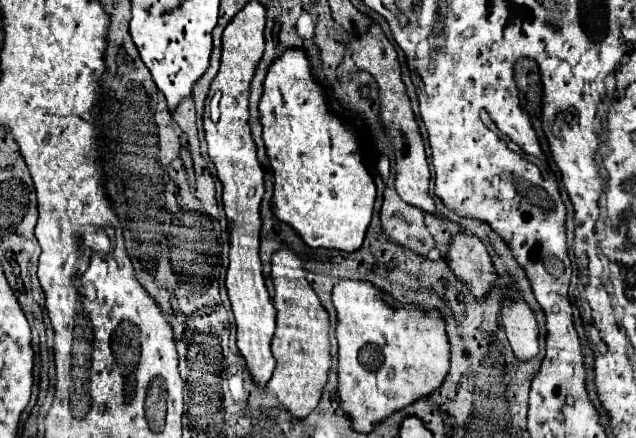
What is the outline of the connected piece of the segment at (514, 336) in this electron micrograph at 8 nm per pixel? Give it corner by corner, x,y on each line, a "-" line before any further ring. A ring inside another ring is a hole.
511,302
503,312
503,328
519,360
529,360
537,354
537,324
525,302

